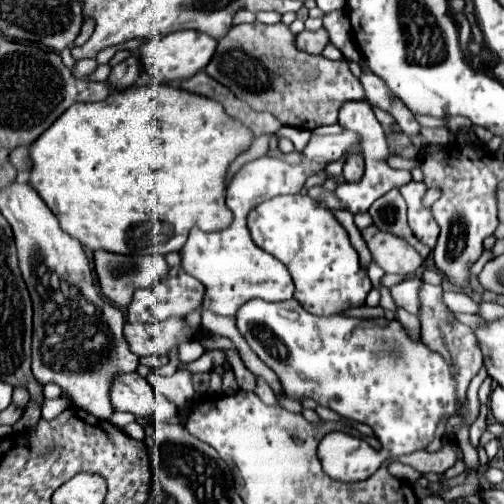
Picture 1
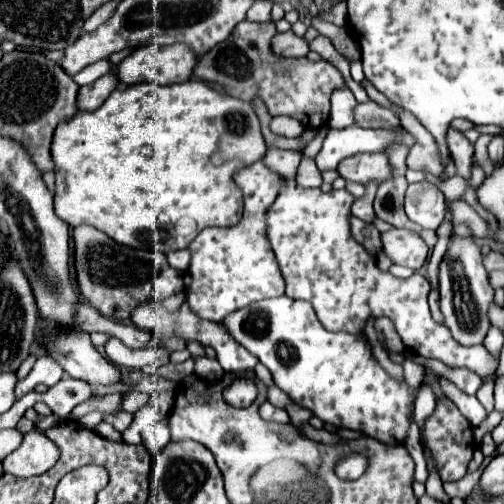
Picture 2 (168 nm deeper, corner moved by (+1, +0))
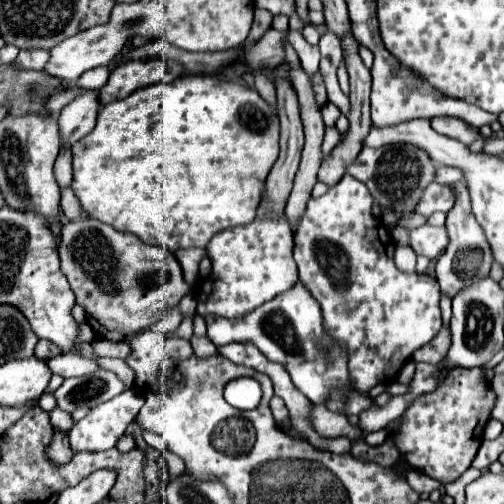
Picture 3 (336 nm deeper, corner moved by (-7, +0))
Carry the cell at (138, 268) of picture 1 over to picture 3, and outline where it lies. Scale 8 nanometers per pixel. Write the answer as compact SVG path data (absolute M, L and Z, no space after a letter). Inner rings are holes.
M76 220L64 224L58 252L62 272L98 338L128 340L138 330L156 324L168 308L178 306L190 294L190 286L172 252L144 244L140 238L118 232L102 222Z

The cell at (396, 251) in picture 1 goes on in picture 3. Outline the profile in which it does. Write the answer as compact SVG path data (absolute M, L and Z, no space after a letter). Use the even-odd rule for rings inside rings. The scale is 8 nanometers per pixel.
M424 224L410 232L410 248L418 256L426 256L432 260L444 252L446 244L448 244L446 228L436 228L436 226Z

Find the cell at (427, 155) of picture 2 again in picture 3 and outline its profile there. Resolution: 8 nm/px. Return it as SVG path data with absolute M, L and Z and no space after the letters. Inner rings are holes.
M464 180L448 184L456 196L456 204L454 208L446 214L446 230L448 230L448 246L444 250L444 254L438 258L436 264L436 278L440 282L442 292L446 292L448 296L454 296L456 290L468 286L468 282L476 282L484 276L488 276L490 272L490 264L492 264L492 250L490 244L484 236L482 226L476 222L472 210L470 210L470 194L468 194L468 186Z

